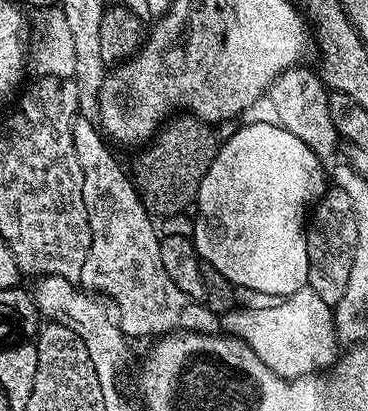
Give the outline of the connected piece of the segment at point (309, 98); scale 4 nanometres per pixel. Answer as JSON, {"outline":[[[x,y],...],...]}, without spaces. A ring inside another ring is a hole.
{"outline":[[[304,67],[288,68],[282,74],[278,74],[278,78],[274,78],[274,82],[268,87],[266,95],[270,102],[274,102],[278,124],[290,130],[294,138],[302,138],[302,142],[306,142],[306,146],[310,146],[314,154],[321,158],[329,158],[328,156],[335,154],[336,144],[338,145],[336,127],[334,122],[330,122],[329,89],[317,73],[315,76],[310,69]]]}

